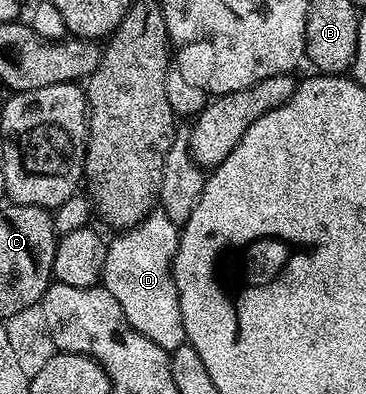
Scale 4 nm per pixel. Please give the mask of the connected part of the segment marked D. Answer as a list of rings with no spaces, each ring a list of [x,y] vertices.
[[[154,211],[141,220],[139,225],[133,226],[128,231],[116,234],[114,241],[108,242],[105,250],[105,262],[101,272],[101,281],[111,295],[115,295],[115,303],[123,307],[123,315],[139,335],[147,335],[151,343],[159,348],[172,351],[180,345],[186,344],[185,328],[183,327],[183,315],[179,307],[179,295],[173,282],[173,257],[177,253],[177,242],[179,240],[179,227],[167,219],[167,215],[160,211]]]

